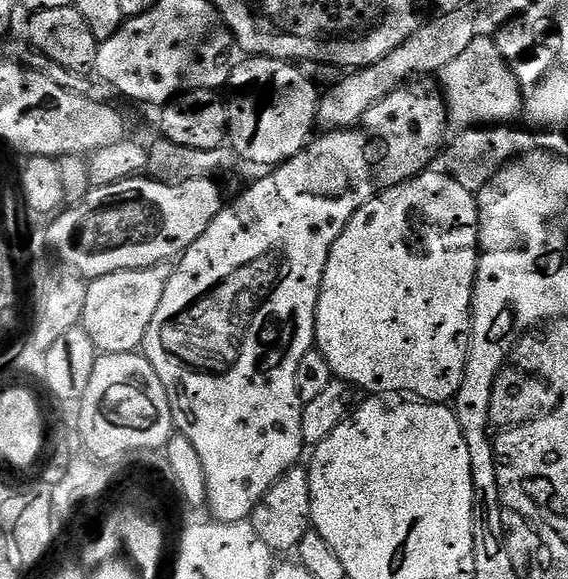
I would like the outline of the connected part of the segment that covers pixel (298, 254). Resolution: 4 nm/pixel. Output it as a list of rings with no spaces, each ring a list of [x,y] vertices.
[[[409,81],[404,85],[396,87],[391,94],[383,97],[375,105],[371,105],[367,109],[367,113],[361,118],[360,123],[355,127],[348,129],[335,129],[330,133],[325,133],[325,136],[314,138],[309,146],[304,151],[300,151],[295,157],[291,157],[286,163],[279,167],[272,168],[262,179],[257,179],[237,200],[226,202],[225,206],[221,208],[219,214],[215,217],[215,221],[211,221],[211,225],[207,225],[207,229],[203,233],[203,237],[199,237],[199,241],[192,243],[189,248],[185,250],[185,254],[180,259],[176,260],[175,266],[170,270],[169,280],[167,281],[167,289],[163,289],[163,301],[159,301],[159,309],[155,309],[155,317],[151,317],[151,325],[147,325],[147,333],[145,334],[145,342],[143,344],[143,354],[145,358],[151,361],[151,365],[155,369],[155,373],[159,377],[159,381],[163,381],[163,389],[167,393],[167,401],[171,405],[171,417],[173,418],[173,426],[180,434],[187,437],[187,441],[191,441],[191,445],[195,445],[195,453],[199,453],[199,461],[203,461],[203,473],[207,477],[207,497],[205,502],[207,504],[207,511],[210,511],[212,518],[218,523],[244,523],[252,516],[253,511],[259,505],[259,501],[267,493],[267,489],[271,485],[275,485],[275,481],[279,481],[279,477],[283,477],[283,473],[287,473],[291,468],[298,466],[302,462],[303,456],[306,454],[307,448],[303,441],[303,417],[301,416],[302,402],[298,391],[295,390],[295,372],[299,369],[299,361],[303,361],[303,356],[308,351],[314,350],[315,336],[317,334],[317,302],[319,301],[319,293],[321,292],[321,282],[323,281],[323,273],[327,269],[327,257],[331,253],[331,245],[335,245],[335,241],[339,237],[339,233],[343,233],[343,229],[347,225],[347,221],[351,221],[351,217],[363,205],[367,205],[367,201],[371,201],[376,195],[381,192],[391,189],[395,185],[402,183],[404,179],[413,179],[416,175],[420,175],[422,171],[430,166],[429,163],[441,155],[443,148],[447,143],[447,136],[445,137],[445,127],[449,123],[449,114],[445,111],[445,96],[441,93],[441,88],[433,81]]]

